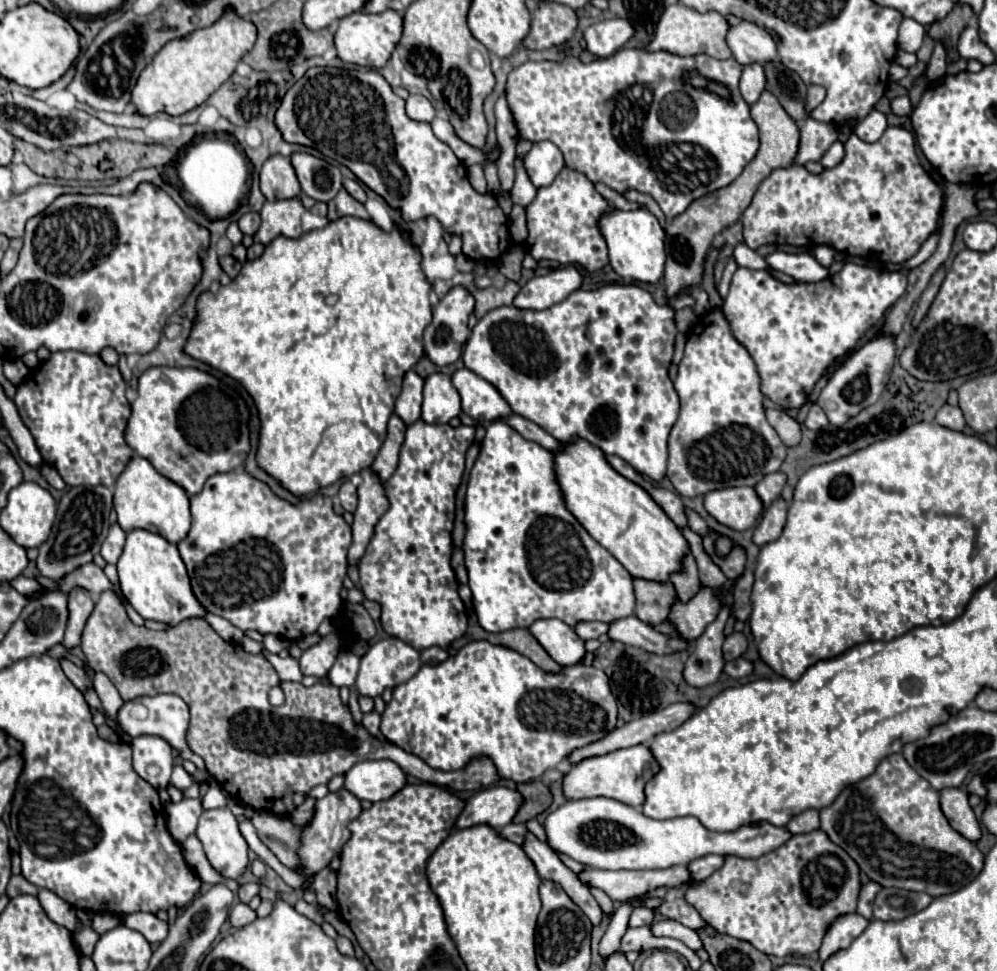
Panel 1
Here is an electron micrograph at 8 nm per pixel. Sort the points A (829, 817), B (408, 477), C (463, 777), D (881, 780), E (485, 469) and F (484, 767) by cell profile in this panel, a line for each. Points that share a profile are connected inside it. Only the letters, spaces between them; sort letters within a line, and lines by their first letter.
A D
B
C F
E

